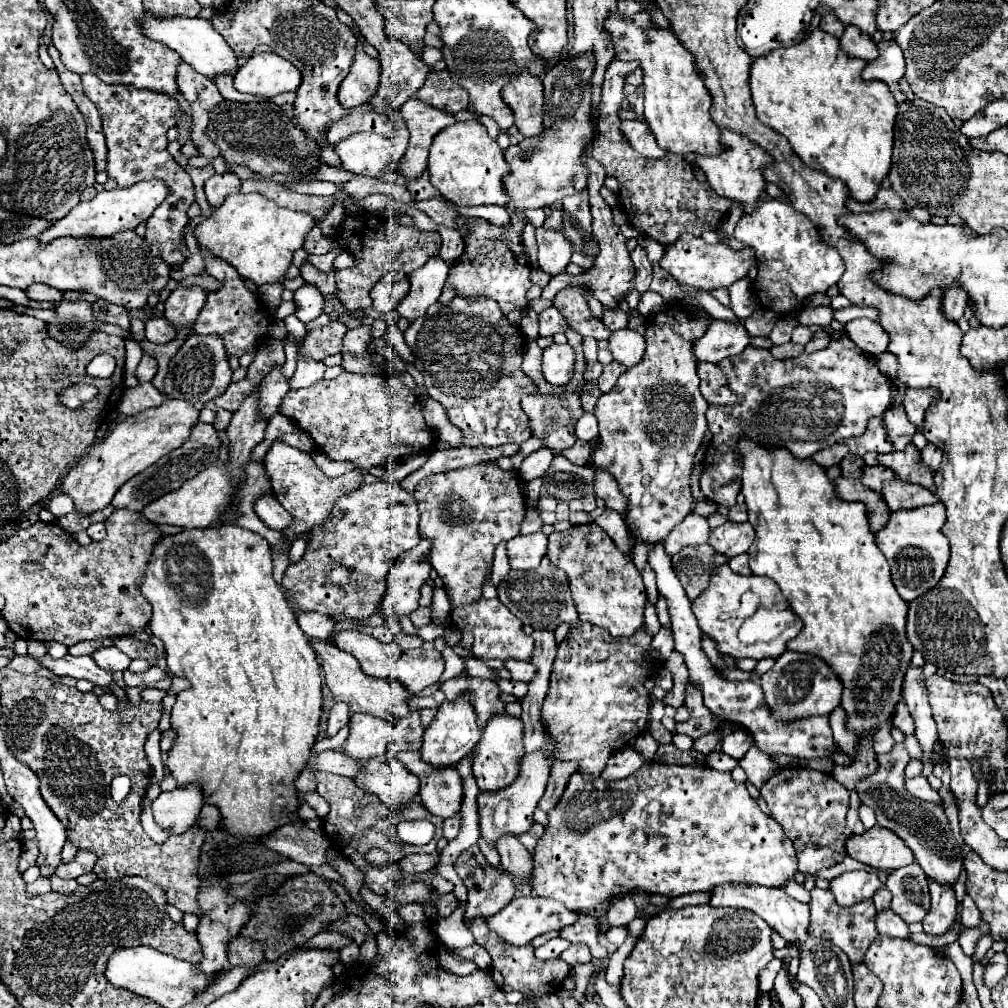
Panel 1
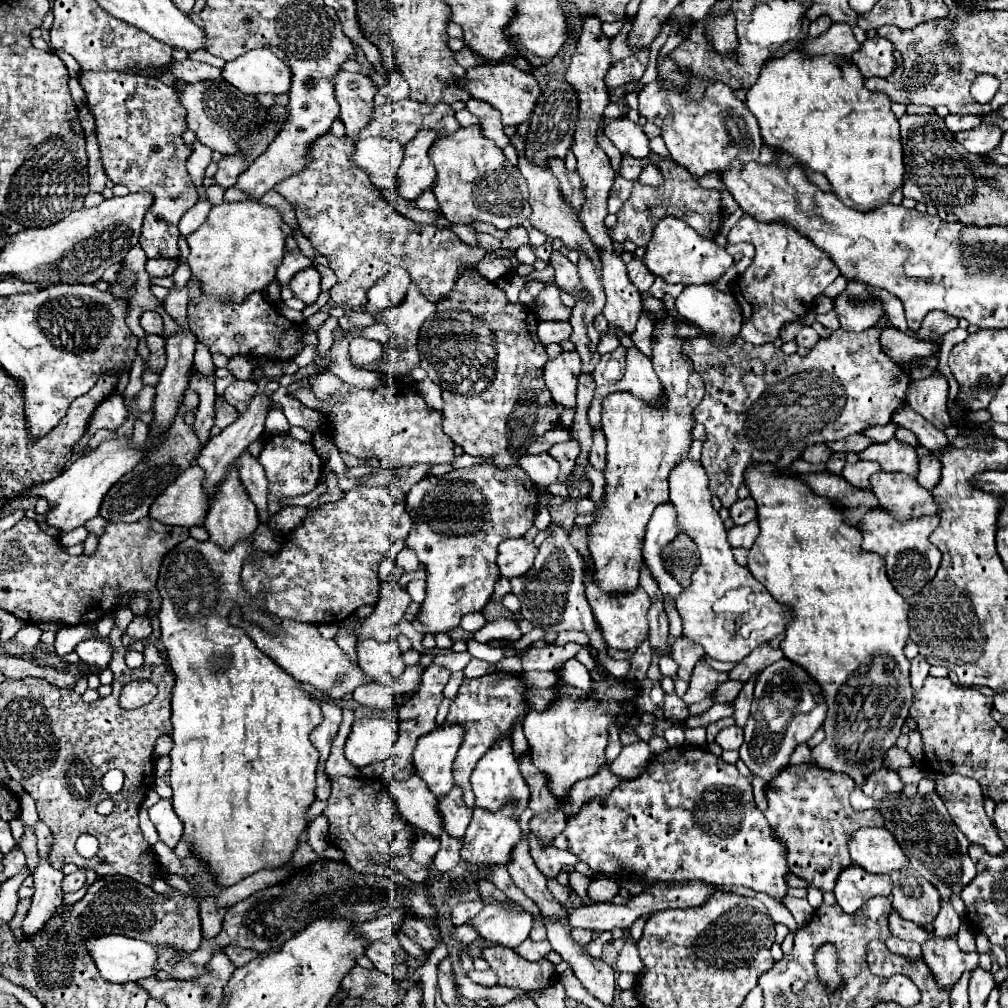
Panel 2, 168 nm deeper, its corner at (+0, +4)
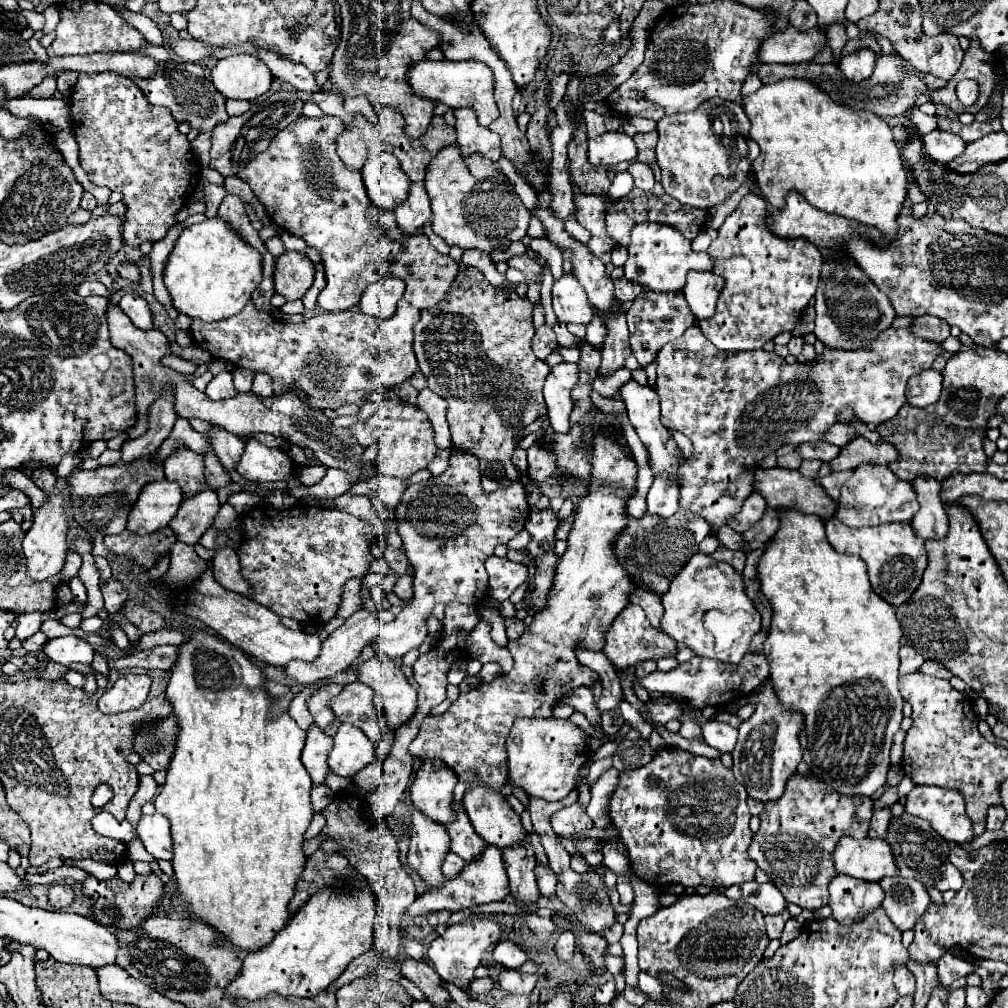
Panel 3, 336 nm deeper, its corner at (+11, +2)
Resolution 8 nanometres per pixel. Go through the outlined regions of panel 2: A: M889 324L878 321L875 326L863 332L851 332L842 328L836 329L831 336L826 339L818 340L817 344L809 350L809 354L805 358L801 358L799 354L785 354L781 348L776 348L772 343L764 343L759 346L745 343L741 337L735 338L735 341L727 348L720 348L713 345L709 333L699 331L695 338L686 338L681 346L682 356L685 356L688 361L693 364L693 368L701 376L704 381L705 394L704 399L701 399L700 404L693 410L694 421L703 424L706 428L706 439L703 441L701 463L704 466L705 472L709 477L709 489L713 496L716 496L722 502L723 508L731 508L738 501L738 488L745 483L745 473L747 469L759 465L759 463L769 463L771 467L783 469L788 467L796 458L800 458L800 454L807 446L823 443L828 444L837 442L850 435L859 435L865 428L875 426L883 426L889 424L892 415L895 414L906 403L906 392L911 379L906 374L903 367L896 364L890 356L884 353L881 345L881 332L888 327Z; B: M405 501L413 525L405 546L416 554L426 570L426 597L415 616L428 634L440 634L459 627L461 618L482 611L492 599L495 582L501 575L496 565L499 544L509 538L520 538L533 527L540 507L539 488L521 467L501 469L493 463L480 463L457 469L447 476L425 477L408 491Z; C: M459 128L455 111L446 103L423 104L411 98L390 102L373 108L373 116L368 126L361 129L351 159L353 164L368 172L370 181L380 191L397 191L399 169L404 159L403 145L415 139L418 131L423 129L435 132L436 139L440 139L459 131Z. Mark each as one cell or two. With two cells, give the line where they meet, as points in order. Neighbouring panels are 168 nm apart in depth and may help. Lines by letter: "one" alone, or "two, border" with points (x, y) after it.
A: one
B: one
C: two, border (359, 139), (369, 136), (381, 136), (395, 140), (402, 145)

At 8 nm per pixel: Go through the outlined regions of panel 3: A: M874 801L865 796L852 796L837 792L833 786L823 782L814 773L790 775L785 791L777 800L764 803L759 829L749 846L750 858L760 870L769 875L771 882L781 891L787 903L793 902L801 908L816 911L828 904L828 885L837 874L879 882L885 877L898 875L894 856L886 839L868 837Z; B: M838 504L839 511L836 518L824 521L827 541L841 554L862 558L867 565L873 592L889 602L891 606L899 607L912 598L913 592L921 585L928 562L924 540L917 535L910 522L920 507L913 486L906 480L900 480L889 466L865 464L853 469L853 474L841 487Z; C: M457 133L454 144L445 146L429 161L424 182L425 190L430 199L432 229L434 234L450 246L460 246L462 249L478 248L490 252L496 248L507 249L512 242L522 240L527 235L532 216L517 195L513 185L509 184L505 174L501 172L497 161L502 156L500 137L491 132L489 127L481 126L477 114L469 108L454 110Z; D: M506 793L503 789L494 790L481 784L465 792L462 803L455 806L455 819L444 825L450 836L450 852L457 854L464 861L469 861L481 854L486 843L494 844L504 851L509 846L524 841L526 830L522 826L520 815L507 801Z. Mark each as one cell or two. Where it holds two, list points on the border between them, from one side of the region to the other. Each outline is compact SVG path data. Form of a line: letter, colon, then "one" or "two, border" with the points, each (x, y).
A: two, border (867, 837), (843, 835), (836, 842), (832, 860), (838, 873)
B: two, border (836, 517), (852, 526), (871, 526), (886, 522), (909, 521)
C: two, border (456, 141), (463, 154), (479, 152), (496, 163)
D: two, border (461, 804), (474, 831), (486, 842)

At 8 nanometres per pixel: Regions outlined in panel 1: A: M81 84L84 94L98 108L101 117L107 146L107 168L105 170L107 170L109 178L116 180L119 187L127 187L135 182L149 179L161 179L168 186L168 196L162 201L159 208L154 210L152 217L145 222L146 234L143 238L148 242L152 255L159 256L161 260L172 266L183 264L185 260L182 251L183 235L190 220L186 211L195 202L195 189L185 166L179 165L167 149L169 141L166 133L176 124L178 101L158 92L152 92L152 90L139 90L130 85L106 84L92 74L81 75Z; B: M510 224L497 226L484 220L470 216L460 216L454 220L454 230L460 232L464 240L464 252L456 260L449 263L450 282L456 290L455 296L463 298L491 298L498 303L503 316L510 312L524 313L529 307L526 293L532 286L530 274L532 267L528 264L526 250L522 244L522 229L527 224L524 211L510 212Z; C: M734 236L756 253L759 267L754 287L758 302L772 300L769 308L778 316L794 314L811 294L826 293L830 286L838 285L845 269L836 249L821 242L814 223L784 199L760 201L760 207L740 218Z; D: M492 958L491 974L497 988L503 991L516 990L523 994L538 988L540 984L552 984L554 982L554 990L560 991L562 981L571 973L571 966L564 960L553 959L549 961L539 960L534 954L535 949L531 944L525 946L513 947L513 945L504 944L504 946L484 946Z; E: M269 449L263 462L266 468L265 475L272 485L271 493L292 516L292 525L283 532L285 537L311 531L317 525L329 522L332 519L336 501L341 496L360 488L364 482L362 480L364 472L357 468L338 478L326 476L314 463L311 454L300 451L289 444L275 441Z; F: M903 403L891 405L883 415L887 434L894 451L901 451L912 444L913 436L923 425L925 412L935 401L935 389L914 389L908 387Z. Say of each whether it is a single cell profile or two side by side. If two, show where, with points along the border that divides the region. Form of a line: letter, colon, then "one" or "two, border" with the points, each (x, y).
A: one
B: one
C: one
D: one
E: one
F: two, border (903, 403), (902, 407), (907, 419), (919, 429)

